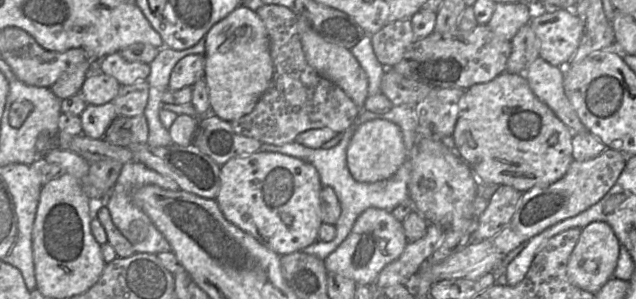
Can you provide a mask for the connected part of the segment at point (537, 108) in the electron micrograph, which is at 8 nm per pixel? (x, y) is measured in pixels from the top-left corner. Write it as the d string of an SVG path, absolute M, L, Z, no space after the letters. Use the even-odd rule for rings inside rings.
M504 72L489 82L473 85L464 91L449 144L469 165L480 183L508 185L524 193L533 187L547 187L566 174L573 161L572 137L572 132L534 95L524 74Z

